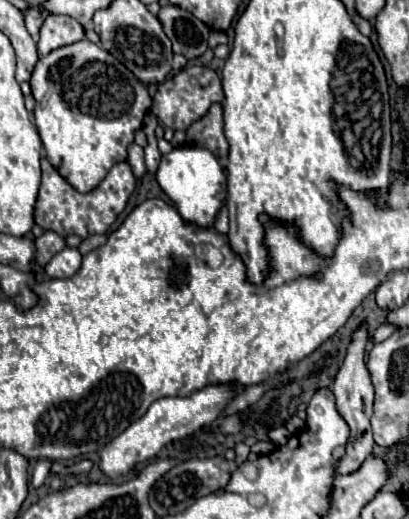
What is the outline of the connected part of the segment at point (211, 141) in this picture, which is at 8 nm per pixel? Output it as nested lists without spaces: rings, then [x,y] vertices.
[[[213,103],[207,115],[201,119],[201,127],[197,137],[191,135],[191,141],[195,141],[199,147],[211,149],[217,157],[227,157],[229,143],[223,133],[223,109],[221,103]]]

